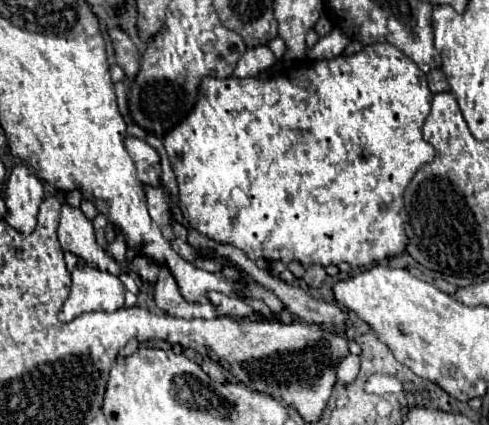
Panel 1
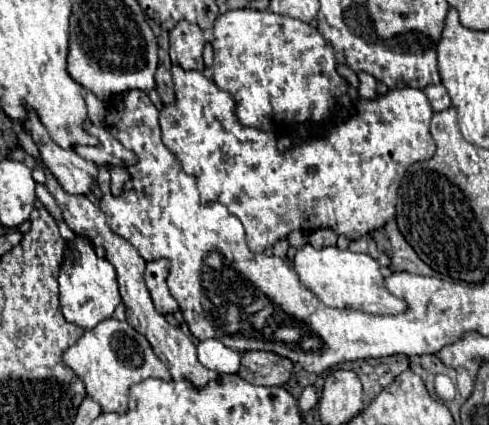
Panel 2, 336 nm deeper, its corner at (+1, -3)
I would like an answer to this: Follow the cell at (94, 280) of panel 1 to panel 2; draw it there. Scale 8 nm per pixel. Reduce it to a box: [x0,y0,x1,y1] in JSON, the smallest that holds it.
[59,236,121,330]

